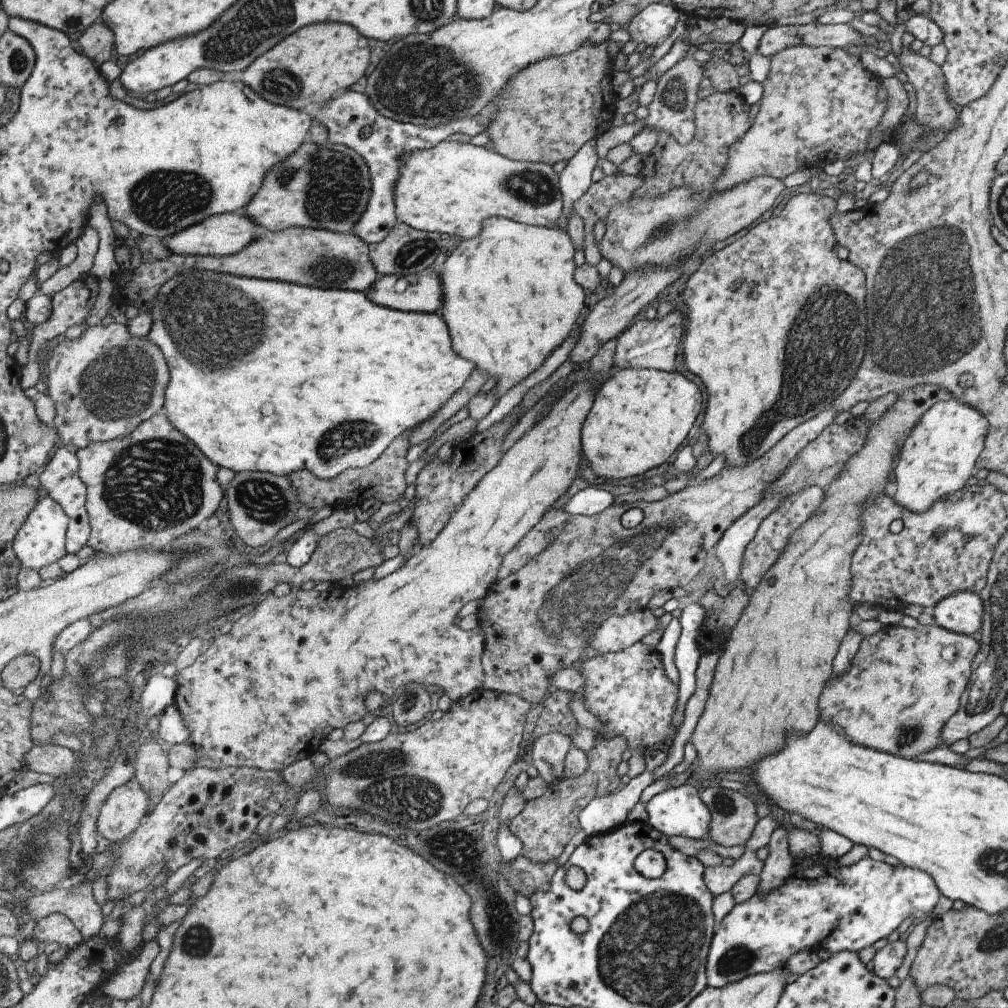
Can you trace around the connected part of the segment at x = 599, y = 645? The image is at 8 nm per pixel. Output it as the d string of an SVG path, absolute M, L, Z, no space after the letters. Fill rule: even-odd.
M643 608L622 616L607 615L589 634L589 648L599 653L611 653L624 650L638 642L649 630L657 628L657 618Z

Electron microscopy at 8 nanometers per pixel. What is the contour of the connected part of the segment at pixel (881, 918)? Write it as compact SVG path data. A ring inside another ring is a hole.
M867 856L849 866L839 866L837 860L826 858L808 866L793 864L783 886L771 890L767 896L757 896L755 893L745 902L735 904L715 926L705 962L707 985L721 989L721 986L729 986L729 982L737 982L751 974L777 970L777 966L783 967L788 958L801 949L812 952L823 949L831 954L841 950L858 953L881 938L887 939L906 918L925 918L940 895L935 882L929 878L929 874L925 874L925 870L921 872L900 863L889 865L883 861L875 862Z

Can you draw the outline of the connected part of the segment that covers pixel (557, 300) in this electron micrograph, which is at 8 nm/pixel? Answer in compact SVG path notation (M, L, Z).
M491 217L485 222L485 228L481 232L481 236L463 239L452 253L447 253L446 261L441 269L441 282L443 282L443 290L445 290L445 308L441 315L445 322L449 322L449 332L453 350L461 355L465 360L473 360L477 364L476 370L485 374L487 378L496 377L497 398L503 396L509 389L519 384L529 374L541 367L545 360L552 354L565 340L570 336L571 332L579 323L577 318L580 317L581 308L584 306L584 289L575 282L573 272L575 272L575 264L573 262L574 248L567 231L558 227L535 226L519 223L504 217Z

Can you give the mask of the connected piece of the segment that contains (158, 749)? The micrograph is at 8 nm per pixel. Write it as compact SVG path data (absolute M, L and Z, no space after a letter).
M149 742L139 745L137 752L137 764L135 764L136 780L149 792L151 796L151 814L166 793L174 786L169 780L169 754L167 745Z

